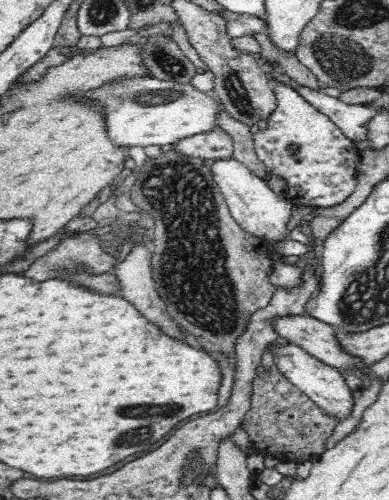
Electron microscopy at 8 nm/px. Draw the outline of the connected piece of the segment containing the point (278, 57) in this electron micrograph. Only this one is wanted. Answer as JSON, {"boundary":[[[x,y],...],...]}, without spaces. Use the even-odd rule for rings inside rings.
{"boundary":[[[268,32],[251,36],[261,44],[261,60],[275,62],[285,75],[288,75],[301,87],[319,91],[320,87],[316,75],[309,68],[306,68],[305,64],[300,62],[295,53],[289,53],[273,45]]]}

